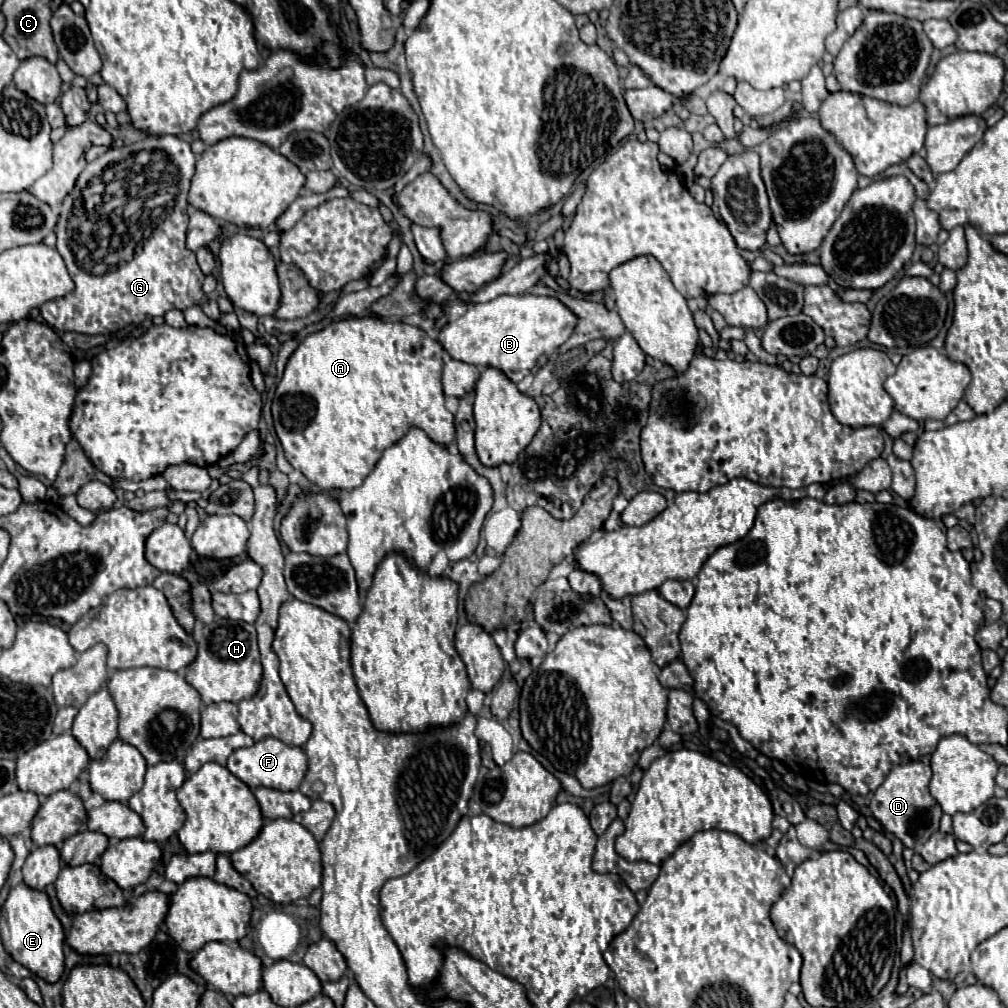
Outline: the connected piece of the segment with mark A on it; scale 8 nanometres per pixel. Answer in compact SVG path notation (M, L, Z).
M345 319L305 337L291 355L273 399L275 431L285 459L325 491L351 491L373 471L381 453L403 439L411 427L423 429L429 439L449 447L455 439L455 425L445 409L441 369L443 347L423 329L401 321Z

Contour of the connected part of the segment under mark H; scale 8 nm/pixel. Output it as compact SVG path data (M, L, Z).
M215 617L213 623L203 625L197 635L197 659L187 667L187 683L195 687L205 705L211 703L239 703L241 699L251 699L257 693L261 683L263 667L257 649L257 633L255 627L245 621L231 621L223 617Z

